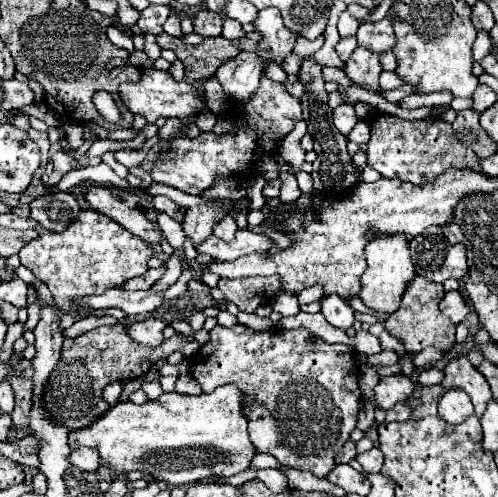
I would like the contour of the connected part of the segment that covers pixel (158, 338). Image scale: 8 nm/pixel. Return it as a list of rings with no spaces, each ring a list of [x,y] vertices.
[[[160,319],[136,321],[136,323],[128,325],[128,335],[138,343],[158,347],[164,343],[164,327],[166,327],[166,323]]]

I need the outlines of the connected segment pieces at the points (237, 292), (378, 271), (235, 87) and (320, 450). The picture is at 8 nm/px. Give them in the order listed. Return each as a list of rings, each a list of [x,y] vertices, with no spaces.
[[[244,277],[244,279],[220,279],[218,289],[226,301],[232,301],[240,311],[254,313],[260,305],[268,303],[280,293],[280,279],[270,277]]]
[[[386,237],[386,239],[375,239],[370,241],[364,249],[366,255],[366,271],[360,277],[360,299],[362,303],[378,313],[394,313],[400,307],[402,295],[406,291],[408,281],[416,275],[410,251],[408,251],[408,239],[406,237]]]
[[[240,53],[236,59],[222,63],[216,71],[216,79],[228,95],[228,103],[250,97],[260,85],[262,61],[254,53]]]
[[[216,325],[210,331],[210,341],[200,347],[192,361],[192,375],[204,393],[210,393],[226,383],[234,383],[242,391],[250,393],[250,411],[246,413],[250,415],[250,439],[256,449],[276,457],[288,467],[310,471],[316,477],[326,477],[334,469],[334,455],[342,449],[356,427],[356,415],[362,397],[356,353],[348,345],[328,345],[304,327],[292,331],[270,329],[256,333],[244,325]]]

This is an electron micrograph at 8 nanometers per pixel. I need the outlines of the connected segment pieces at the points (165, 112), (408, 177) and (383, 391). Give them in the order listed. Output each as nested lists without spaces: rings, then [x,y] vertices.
[[[148,69],[144,71],[138,83],[122,83],[120,99],[132,115],[146,117],[148,123],[154,123],[158,117],[176,117],[176,119],[192,119],[196,113],[204,109],[204,101],[196,95],[196,89],[186,81],[174,81],[168,71]]]
[[[448,107],[428,115],[420,121],[404,121],[396,115],[374,111],[370,115],[370,141],[368,141],[368,167],[376,169],[386,179],[402,179],[410,183],[430,183],[450,167],[468,169],[482,173],[474,151],[468,145],[458,141],[452,133],[452,125],[442,121],[440,115]]]
[[[392,375],[382,377],[380,383],[374,387],[374,403],[376,407],[388,411],[396,403],[404,403],[414,393],[414,383],[406,375]]]

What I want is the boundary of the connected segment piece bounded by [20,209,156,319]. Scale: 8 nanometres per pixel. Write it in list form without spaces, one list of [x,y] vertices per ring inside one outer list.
[[[82,211],[74,223],[62,233],[42,233],[40,239],[30,241],[20,251],[20,261],[28,267],[38,281],[48,285],[56,307],[62,313],[76,313],[76,319],[92,315],[90,307],[76,305],[76,299],[88,295],[102,295],[106,289],[120,287],[124,281],[138,277],[148,271],[148,259],[156,253],[140,237],[122,229],[110,217],[104,217],[98,211]]]

